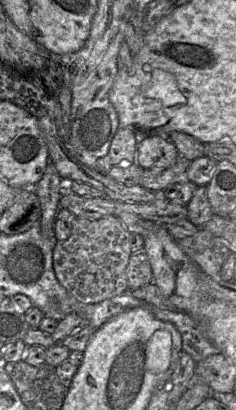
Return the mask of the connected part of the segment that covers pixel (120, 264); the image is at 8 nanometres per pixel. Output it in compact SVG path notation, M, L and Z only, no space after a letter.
M117 216L89 220L76 217L70 237L57 242L53 250L53 268L59 283L77 301L95 304L129 290L126 268L132 254L131 233Z

